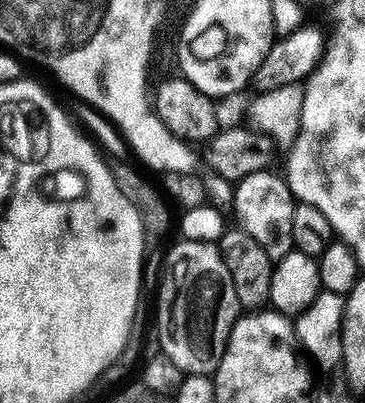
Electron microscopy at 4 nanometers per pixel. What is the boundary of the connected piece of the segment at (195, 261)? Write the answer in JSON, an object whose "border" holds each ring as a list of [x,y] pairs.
{"border":[[[184,238],[178,241],[165,256],[165,277],[161,280],[161,293],[157,296],[157,336],[161,339],[160,351],[171,358],[175,366],[179,366],[182,374],[208,376],[216,373],[217,367],[221,365],[225,348],[229,345],[229,335],[242,306],[237,301],[235,285],[231,282],[231,274],[227,274],[220,247],[217,244],[191,242]]]}

